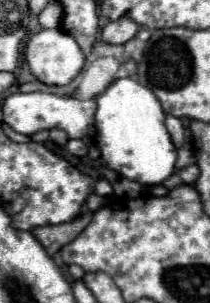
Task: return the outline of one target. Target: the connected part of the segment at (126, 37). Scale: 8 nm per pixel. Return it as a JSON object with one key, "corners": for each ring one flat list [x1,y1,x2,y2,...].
{"corners":[[122,17,118,21,110,21,104,29,102,29,102,41,106,43,126,43,130,41,134,35,138,33,138,25,136,21]]}

